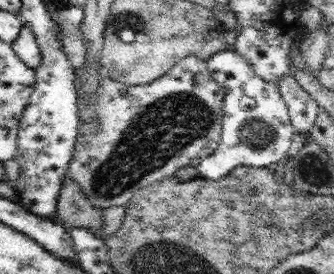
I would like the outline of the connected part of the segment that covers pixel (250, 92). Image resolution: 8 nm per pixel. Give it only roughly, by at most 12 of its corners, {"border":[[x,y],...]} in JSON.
{"border":[[232,48],[204,62],[226,94],[197,166],[283,162],[295,128],[276,83]]}

